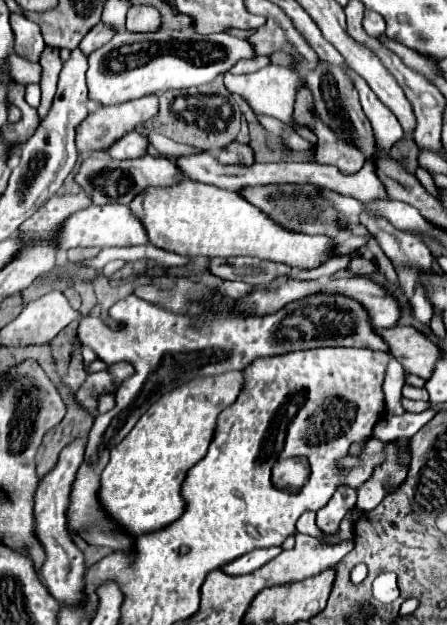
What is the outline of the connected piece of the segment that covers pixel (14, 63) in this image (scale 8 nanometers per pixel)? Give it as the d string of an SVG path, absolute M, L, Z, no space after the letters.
M12 53L8 57L8 65L10 65L10 75L12 75L12 79L16 79L16 83L28 85L28 83L38 83L40 81L40 75L42 75L40 63L28 61L28 59Z

